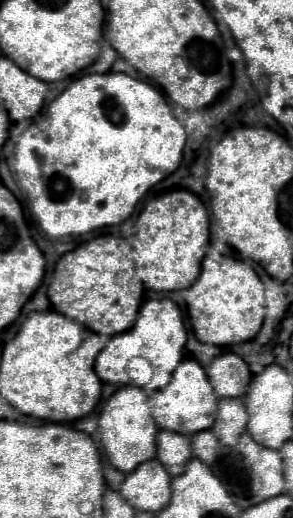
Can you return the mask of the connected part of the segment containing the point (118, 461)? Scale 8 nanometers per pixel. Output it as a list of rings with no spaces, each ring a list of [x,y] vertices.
[[[136,385],[120,387],[104,405],[98,425],[100,425],[100,437],[102,437],[106,455],[116,469],[130,473],[142,461],[154,459],[158,427],[156,427],[156,421],[152,419],[148,397],[140,387]]]

